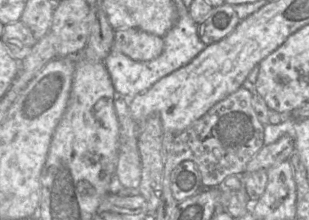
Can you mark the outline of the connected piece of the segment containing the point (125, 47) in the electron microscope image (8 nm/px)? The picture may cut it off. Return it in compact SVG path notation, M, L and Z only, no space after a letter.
M133 27L115 29L114 42L122 53L135 61L155 59L164 48L162 37Z

